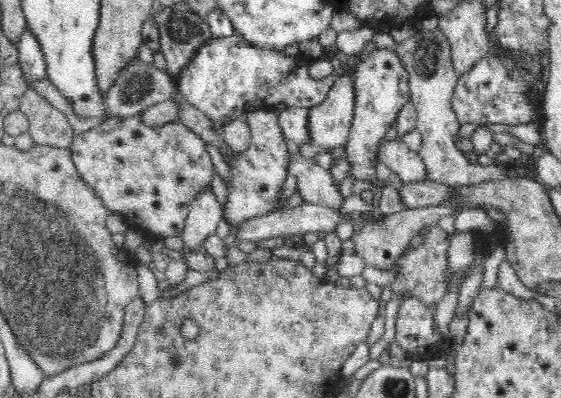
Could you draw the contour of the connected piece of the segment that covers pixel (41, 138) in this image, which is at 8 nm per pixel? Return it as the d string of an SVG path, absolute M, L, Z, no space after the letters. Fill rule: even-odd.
M31 91L21 98L18 110L28 116L29 133L35 144L67 149L74 130L68 117L50 105L45 97Z

